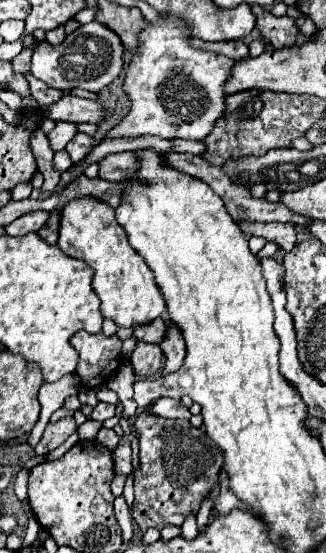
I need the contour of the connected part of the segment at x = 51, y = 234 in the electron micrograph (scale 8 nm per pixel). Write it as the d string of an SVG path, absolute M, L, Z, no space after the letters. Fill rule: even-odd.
M58 210L52 211L46 226L38 231L42 239L48 244L55 245L59 235L60 214Z

